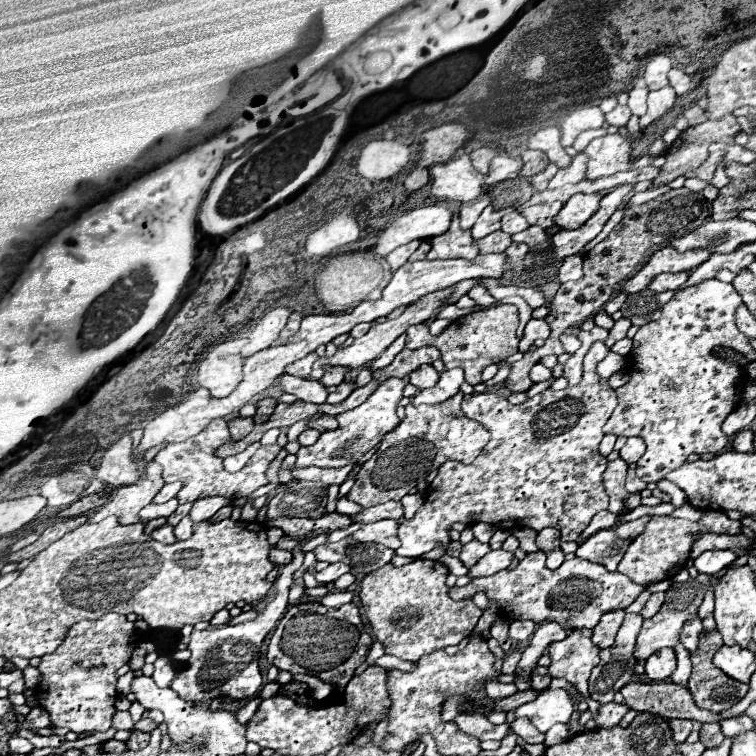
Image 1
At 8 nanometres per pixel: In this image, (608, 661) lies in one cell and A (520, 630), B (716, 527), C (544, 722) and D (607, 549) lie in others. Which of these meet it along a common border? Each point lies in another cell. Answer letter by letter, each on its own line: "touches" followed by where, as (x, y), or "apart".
A: apart
B: apart
C: apart
D: apart

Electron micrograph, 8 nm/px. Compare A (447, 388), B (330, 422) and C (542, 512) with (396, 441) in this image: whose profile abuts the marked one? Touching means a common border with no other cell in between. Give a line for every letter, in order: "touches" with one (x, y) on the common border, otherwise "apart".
A: touches (435, 404)
B: apart
C: touches (481, 448)

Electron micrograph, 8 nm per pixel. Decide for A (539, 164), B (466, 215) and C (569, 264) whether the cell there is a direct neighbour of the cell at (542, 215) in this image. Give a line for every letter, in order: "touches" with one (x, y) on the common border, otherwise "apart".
A: apart
B: apart
C: apart

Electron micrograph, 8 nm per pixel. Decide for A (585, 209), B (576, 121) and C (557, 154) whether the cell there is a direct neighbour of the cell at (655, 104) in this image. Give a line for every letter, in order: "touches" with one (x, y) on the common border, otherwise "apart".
A: apart
B: apart
C: apart

